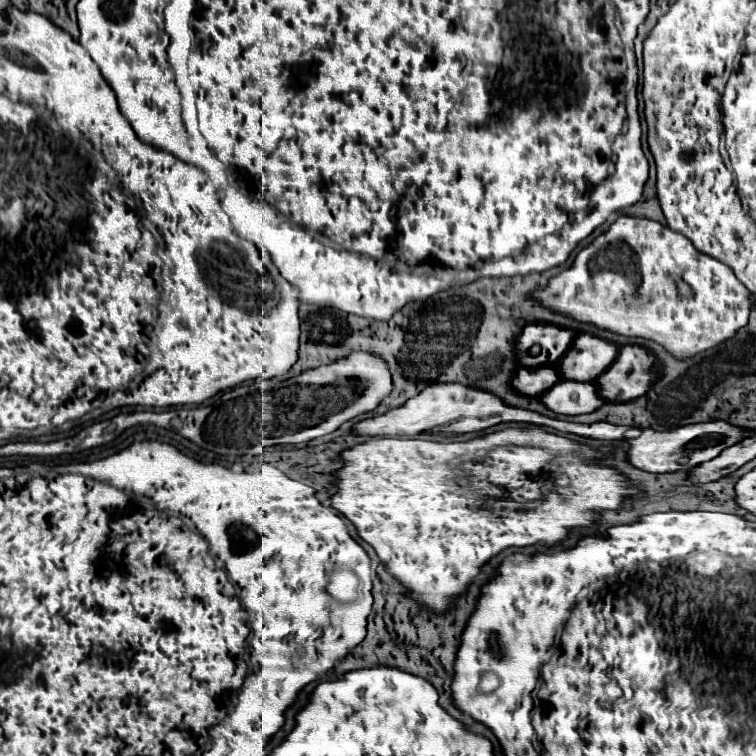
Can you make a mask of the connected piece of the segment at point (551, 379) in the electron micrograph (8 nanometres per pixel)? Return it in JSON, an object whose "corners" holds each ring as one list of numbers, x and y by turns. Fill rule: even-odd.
{"corners":[[549,365,533,367,533,369,521,367,521,369,517,369,515,373,517,373,517,375,513,377,511,387,513,387,517,393,525,395,525,397,537,397,537,395,541,395,543,391,551,389,551,387,555,385,555,381,559,379,557,371,555,371,553,367,549,367]]}

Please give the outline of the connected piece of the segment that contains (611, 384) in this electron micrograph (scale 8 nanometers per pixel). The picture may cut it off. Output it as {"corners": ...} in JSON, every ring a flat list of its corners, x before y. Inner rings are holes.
{"corners":[[627,345,605,373,597,377,597,391,609,403,625,403,645,395,649,381,657,377,655,357,637,345]]}

